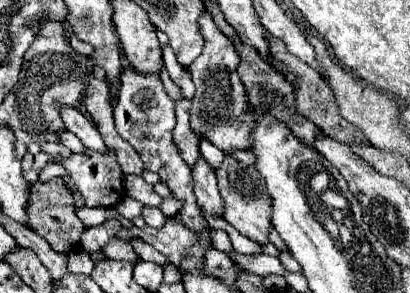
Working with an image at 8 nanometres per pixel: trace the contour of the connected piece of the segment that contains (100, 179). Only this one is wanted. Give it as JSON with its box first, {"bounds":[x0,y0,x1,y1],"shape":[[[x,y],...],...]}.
{"bounds":[32,148,124,208],"shape":[[[84,148],[80,154],[70,154],[70,156],[50,156],[46,152],[38,152],[34,156],[32,170],[42,172],[50,164],[62,164],[66,168],[66,176],[62,176],[62,182],[66,184],[66,190],[74,196],[74,192],[80,192],[84,200],[84,208],[114,208],[120,198],[124,196],[124,174],[122,168],[116,160],[116,150],[106,148],[106,152],[98,152],[92,148]]]}

